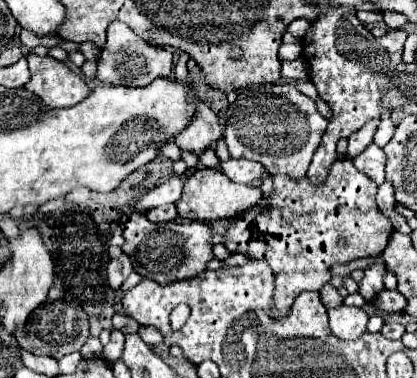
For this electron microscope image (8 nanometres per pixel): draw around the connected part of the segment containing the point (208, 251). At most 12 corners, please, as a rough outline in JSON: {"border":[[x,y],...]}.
{"border":[[124,214],[122,252],[166,286],[214,258],[204,222]]}

